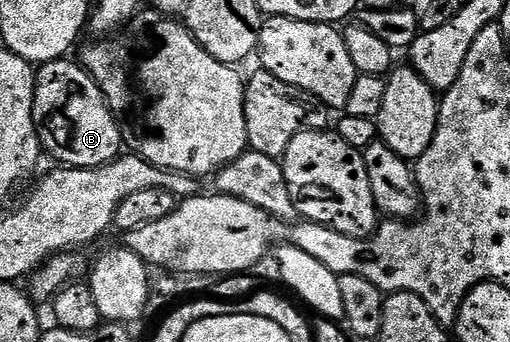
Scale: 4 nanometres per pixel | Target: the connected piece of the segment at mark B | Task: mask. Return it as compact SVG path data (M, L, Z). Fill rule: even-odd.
M75 60L47 61L36 69L34 123L43 152L47 156L49 153L50 156L57 157L61 166L93 169L121 156L121 122L108 105L98 83Z

